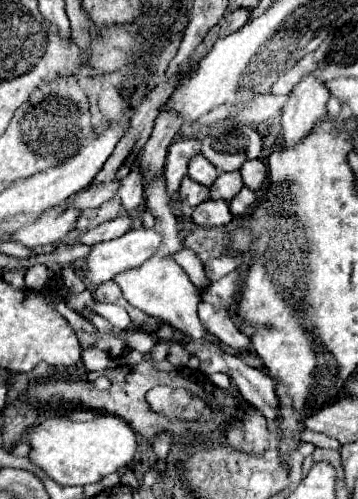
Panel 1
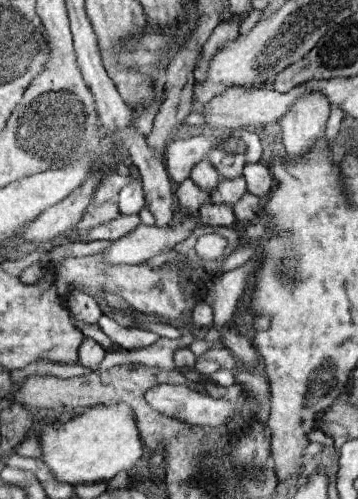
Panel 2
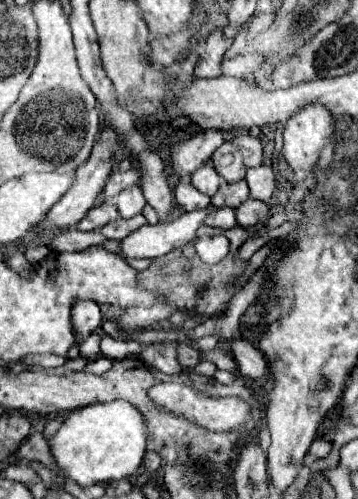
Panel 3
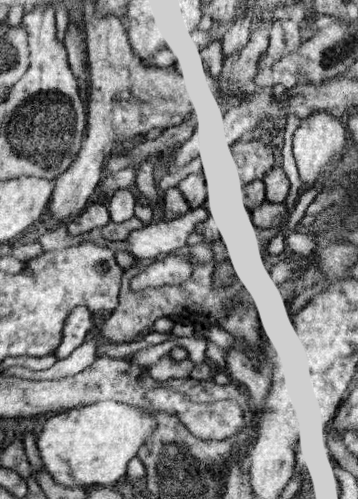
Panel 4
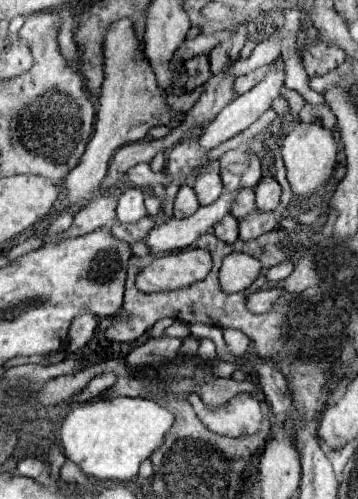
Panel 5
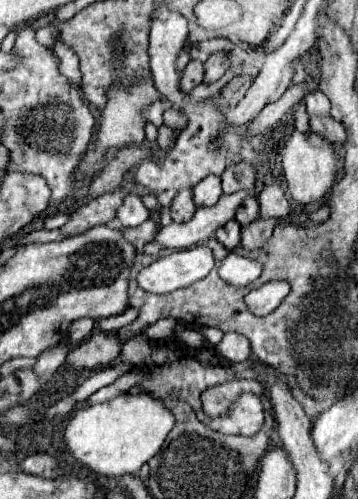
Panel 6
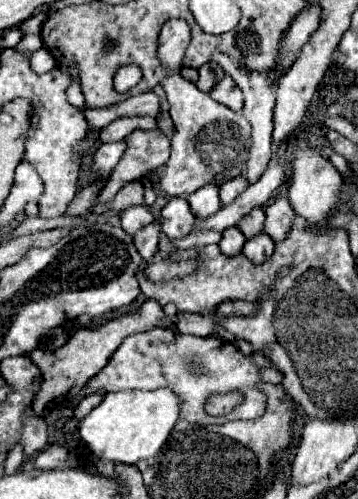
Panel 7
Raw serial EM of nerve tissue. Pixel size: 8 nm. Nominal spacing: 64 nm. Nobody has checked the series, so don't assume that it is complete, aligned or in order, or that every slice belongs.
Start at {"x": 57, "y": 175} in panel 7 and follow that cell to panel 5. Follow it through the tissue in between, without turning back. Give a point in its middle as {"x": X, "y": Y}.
{"x": 42, "y": 122}

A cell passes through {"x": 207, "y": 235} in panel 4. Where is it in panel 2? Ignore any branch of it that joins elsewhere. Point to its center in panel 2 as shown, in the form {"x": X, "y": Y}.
{"x": 212, "y": 215}

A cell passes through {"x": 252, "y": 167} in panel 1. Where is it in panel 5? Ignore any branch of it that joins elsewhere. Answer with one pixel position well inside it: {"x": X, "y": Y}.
{"x": 268, "y": 192}

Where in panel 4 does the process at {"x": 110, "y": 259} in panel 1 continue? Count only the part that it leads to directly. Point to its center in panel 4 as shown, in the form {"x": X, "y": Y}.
{"x": 164, "y": 237}

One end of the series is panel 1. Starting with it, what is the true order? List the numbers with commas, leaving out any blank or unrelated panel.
1, 2, 3, 4, 5, 6, 7

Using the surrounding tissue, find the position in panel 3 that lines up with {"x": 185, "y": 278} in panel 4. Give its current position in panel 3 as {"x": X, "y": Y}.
{"x": 195, "y": 275}

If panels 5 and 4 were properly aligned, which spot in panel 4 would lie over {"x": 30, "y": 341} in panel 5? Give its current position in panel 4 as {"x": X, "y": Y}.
{"x": 21, "y": 344}

